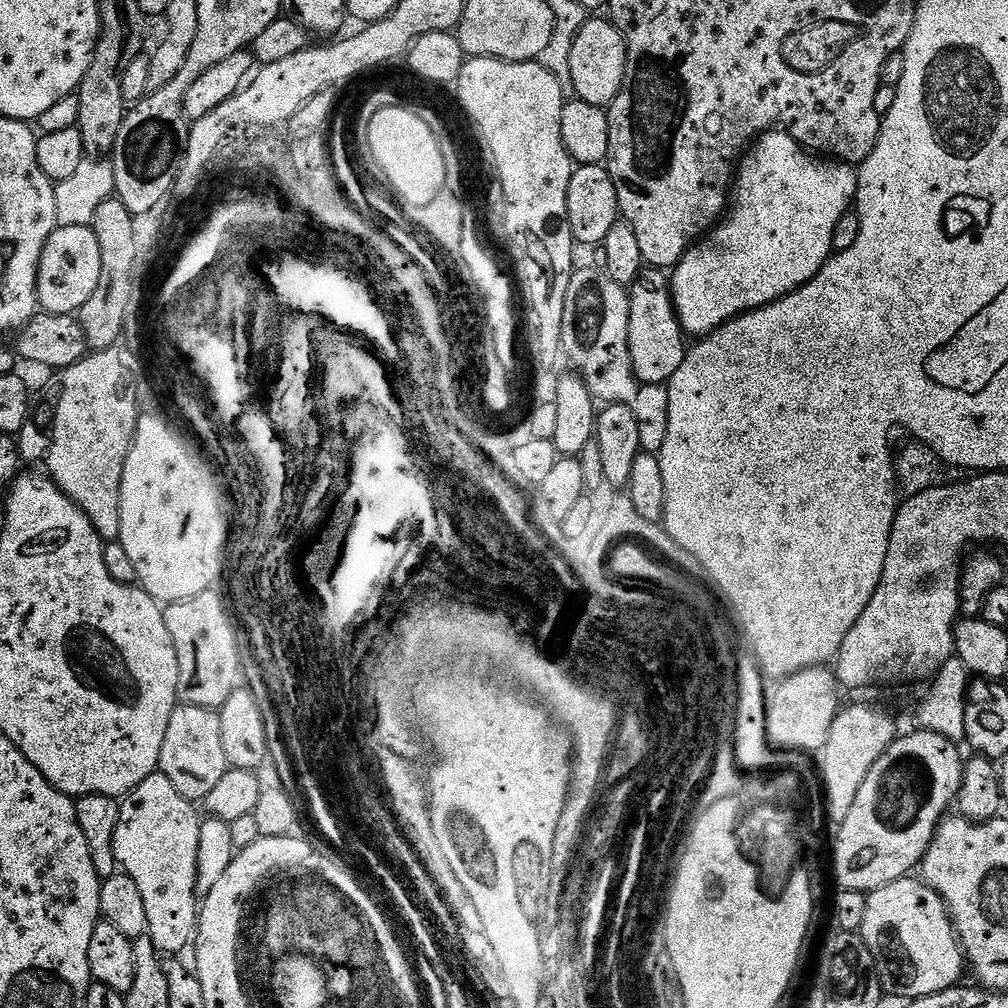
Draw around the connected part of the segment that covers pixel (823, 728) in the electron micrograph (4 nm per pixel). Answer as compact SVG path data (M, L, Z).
M817 666L795 672L793 676L785 676L777 684L780 685L773 692L771 689L768 696L766 726L769 741L780 750L791 750L801 754L819 752L830 734L830 726L836 713L842 707L842 688L835 675L827 667Z

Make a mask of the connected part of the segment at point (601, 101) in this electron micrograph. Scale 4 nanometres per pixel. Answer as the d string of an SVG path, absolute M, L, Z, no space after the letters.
M590 18L578 32L578 38L574 38L574 46L570 50L570 78L574 78L575 99L607 109L622 90L627 61L626 42L611 19Z

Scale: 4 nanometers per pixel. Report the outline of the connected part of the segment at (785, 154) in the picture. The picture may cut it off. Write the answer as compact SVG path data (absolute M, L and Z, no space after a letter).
M779 130L763 133L744 153L738 171L734 176L734 191L730 196L730 207L726 215L705 235L696 241L688 252L680 260L679 264L670 272L670 287L672 289L672 301L676 307L676 313L680 319L685 333L692 338L703 338L718 330L726 322L733 320L735 316L741 316L744 312L753 312L764 304L772 304L775 300L788 296L791 292L797 292L802 286L809 284L822 270L822 266L833 255L832 243L834 242L834 230L839 220L850 212L856 199L856 178L858 172L851 164L837 162L831 158L821 158L819 155L808 151L804 145L799 144L793 136Z

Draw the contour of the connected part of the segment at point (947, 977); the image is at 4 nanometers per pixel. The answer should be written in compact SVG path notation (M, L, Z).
M905 878L895 880L878 890L867 893L866 914L862 917L859 936L864 939L866 946L876 957L876 973L880 976L880 986L885 993L892 996L905 996L908 1002L938 994L947 988L955 988L966 976L966 957L960 946L952 920L948 916L948 908L930 885L920 878Z

